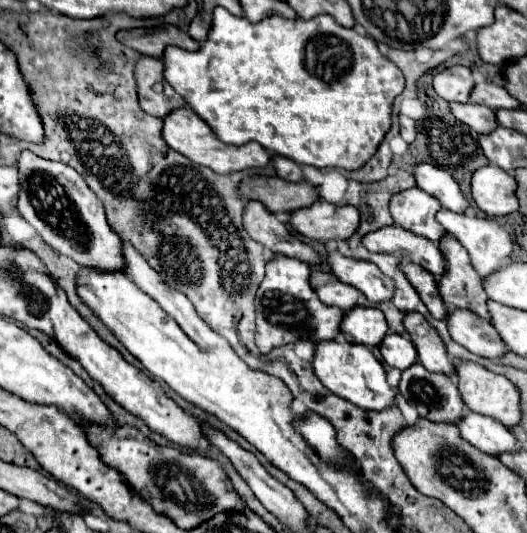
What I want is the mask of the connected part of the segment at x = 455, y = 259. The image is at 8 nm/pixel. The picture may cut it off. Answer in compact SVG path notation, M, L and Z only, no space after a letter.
M449 234L443 236L439 248L447 260L447 270L437 280L445 304L449 308L459 306L463 310L471 310L473 314L481 314L481 318L489 320L489 298L483 288L483 278L471 266L467 250Z

